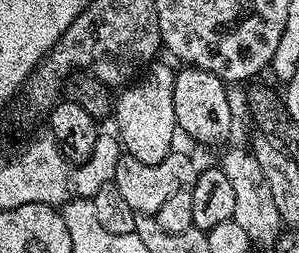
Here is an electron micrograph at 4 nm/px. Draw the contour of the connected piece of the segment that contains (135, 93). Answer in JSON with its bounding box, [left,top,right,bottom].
[114,63,176,164]

